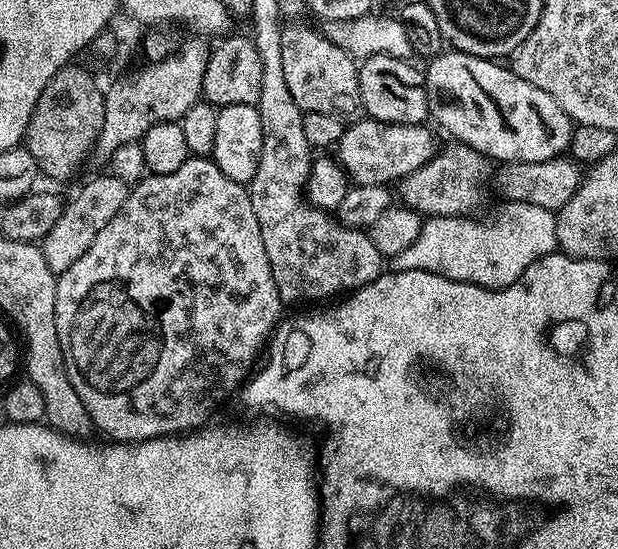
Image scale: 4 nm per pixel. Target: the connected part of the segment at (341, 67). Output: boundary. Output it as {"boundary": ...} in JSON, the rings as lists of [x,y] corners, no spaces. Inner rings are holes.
{"boundary":[[[283,25],[282,59],[288,92],[292,92],[292,100],[296,100],[298,107],[305,113],[347,116],[346,114],[359,113],[362,110],[355,59],[350,58],[336,44],[332,44],[331,40],[326,40],[318,28]]]}

